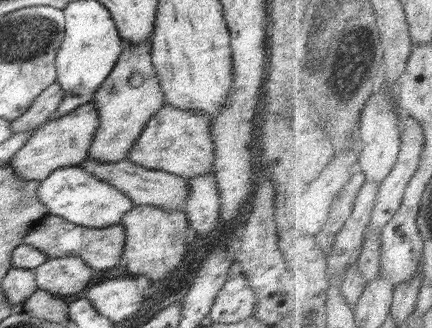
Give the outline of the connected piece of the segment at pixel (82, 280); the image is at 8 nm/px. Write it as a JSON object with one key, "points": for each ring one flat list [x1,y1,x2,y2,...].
{"points":[[76,256,49,257,47,262,33,270,37,289,49,291,58,297,76,295,94,279,92,267]]}

